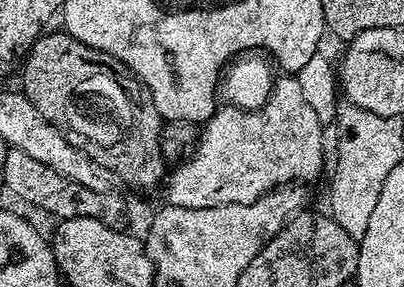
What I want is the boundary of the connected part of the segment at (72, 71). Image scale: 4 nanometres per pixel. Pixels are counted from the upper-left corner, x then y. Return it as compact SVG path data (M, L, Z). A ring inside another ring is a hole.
M47 30L30 44L21 64L21 94L32 101L40 113L44 113L48 122L58 127L72 146L83 151L97 167L113 178L115 175L120 182L138 191L148 190L153 183L161 184L168 174L168 160L161 153L164 120L152 101L152 93L148 93L144 84L107 51L92 49L84 45L84 41L76 41L76 37L67 35L65 30L57 30Z

